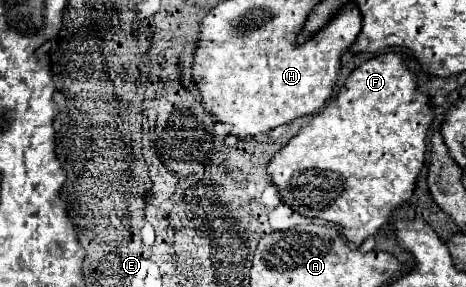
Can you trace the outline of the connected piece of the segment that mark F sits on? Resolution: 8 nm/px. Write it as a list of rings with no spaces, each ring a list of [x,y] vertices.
[[[384,53],[360,63],[344,81],[334,101],[312,117],[288,143],[272,157],[266,167],[272,183],[280,191],[282,203],[304,217],[318,217],[338,225],[346,241],[356,247],[372,237],[386,221],[392,209],[412,197],[416,177],[424,167],[426,133],[432,123],[428,97],[416,89],[416,77],[404,67],[398,53]]]

